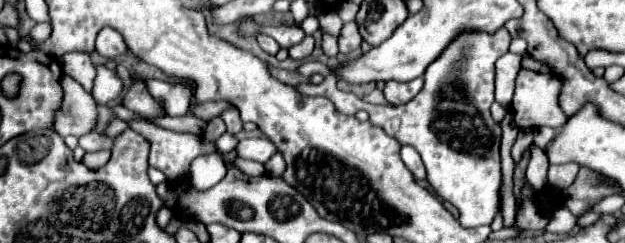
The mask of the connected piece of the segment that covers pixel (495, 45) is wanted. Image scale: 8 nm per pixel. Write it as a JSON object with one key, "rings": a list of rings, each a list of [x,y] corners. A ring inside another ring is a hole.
{"rings":[[[502,27],[494,33],[486,31],[462,31],[456,39],[450,41],[450,45],[442,51],[442,55],[428,65],[424,73],[424,87],[422,91],[408,101],[406,105],[370,105],[356,97],[354,93],[344,93],[336,89],[335,74],[324,64],[318,61],[311,61],[302,64],[298,73],[303,75],[313,75],[316,73],[324,77],[320,85],[298,85],[296,89],[306,95],[324,95],[328,97],[338,111],[342,113],[358,113],[366,111],[370,115],[370,121],[374,125],[380,125],[390,137],[398,139],[402,145],[412,145],[420,155],[426,165],[428,173],[428,183],[434,187],[436,195],[442,197],[444,201],[450,201],[452,205],[458,207],[460,211],[460,223],[464,227],[480,227],[480,225],[490,225],[494,215],[498,213],[498,189],[502,183],[502,173],[500,173],[500,139],[502,139],[502,129],[500,125],[490,117],[490,105],[494,103],[494,63],[498,57],[502,57],[508,51],[512,37],[508,31]]]}

